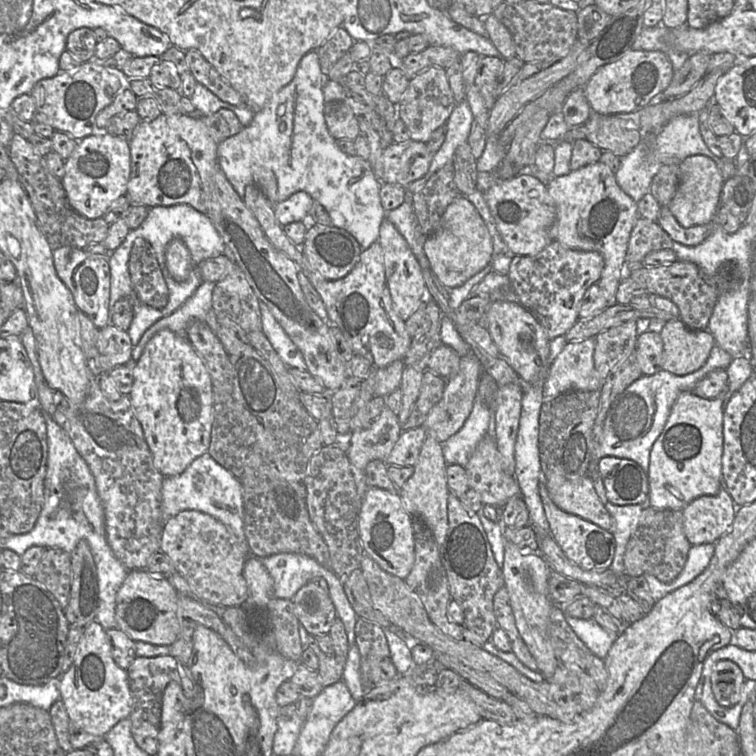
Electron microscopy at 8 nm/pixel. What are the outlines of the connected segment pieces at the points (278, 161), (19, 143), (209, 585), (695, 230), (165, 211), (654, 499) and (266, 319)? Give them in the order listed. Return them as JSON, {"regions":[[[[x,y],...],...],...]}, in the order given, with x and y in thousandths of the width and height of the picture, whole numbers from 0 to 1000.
{"regions":[[[[418,67],[403,71],[386,107],[362,124],[317,176],[287,192],[288,222],[319,262],[325,246],[340,246],[337,222],[356,225],[365,237],[364,270],[392,254],[407,255],[431,276],[438,298],[463,308],[480,331],[500,319],[504,295],[512,287],[534,313],[560,358],[566,353],[560,335],[562,313],[553,304],[545,267],[537,262],[526,275],[511,280],[501,258],[504,241],[489,216],[452,201],[437,177],[429,153],[427,114],[433,106]]],[[[17,176],[12,205],[45,275],[52,300],[70,328],[93,325],[112,329],[120,321],[138,320],[144,307],[143,295],[136,287],[114,288],[94,274],[82,241],[65,226],[60,208],[48,201],[38,185]]],[[[243,675],[217,690],[212,729],[229,743],[261,792],[287,808],[319,802],[328,790],[323,749],[333,735],[327,714],[317,714],[286,685],[262,675]]],[[[876,272],[869,294],[890,319],[907,325],[921,325],[929,321],[940,311],[946,300],[946,292],[930,298],[903,300],[884,272]]],[[[233,270],[197,275],[190,294],[183,302],[173,303],[163,321],[143,339],[147,361],[146,411],[152,399],[171,390],[173,422],[169,434],[175,427],[180,403],[194,403],[208,409],[218,406],[214,411],[216,418],[226,417],[269,373],[263,358],[257,358],[245,372],[234,372],[224,362],[218,347],[218,331],[230,315],[243,319],[258,351],[272,343],[296,337],[299,333],[299,325],[280,292],[251,271]]],[[[918,517],[901,519],[877,570],[860,597],[856,624],[858,668],[868,673],[902,675],[918,660],[947,655],[955,643],[956,526],[931,528]]],[[[344,398],[347,439],[357,451],[376,481],[384,487],[406,489],[399,466],[386,452],[354,406]]]]}

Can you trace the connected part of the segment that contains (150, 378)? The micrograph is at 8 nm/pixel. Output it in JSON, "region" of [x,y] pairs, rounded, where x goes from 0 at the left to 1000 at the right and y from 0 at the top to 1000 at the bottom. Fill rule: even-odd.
{"region":[[[222,435],[209,438],[194,452],[180,478],[176,497],[176,511],[169,524],[202,602],[204,615],[218,631],[238,628],[259,606],[276,595],[283,554],[279,497],[246,443]]]}

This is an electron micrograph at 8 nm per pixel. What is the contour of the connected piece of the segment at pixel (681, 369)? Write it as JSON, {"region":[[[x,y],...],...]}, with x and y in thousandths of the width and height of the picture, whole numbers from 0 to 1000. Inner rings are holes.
{"region":[[[899,421],[881,426],[872,440],[877,451],[876,488],[894,496],[913,495],[927,487],[947,456],[942,440],[914,435]]]}

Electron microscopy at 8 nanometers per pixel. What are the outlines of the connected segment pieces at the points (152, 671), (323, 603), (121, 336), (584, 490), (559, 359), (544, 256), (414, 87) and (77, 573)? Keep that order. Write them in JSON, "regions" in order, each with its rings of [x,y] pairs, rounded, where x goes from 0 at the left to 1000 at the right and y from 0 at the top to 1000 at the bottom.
{"regions":[[[[224,866],[206,869],[181,868],[167,885],[175,922],[175,939],[169,951],[173,954],[173,970],[181,985],[194,997],[209,995],[209,971],[213,959],[214,927],[221,906],[231,901],[237,903],[247,922],[257,917],[257,905],[247,889],[247,882],[231,869]]],[[[410,767],[386,790],[388,808],[411,841],[435,839],[447,816],[434,780]]],[[[148,429],[132,434],[127,451],[128,471],[116,475],[118,487],[128,497],[175,476],[177,456],[169,439]]],[[[729,627],[722,644],[737,672],[811,705],[811,685],[791,657],[780,630],[753,635],[741,627]]],[[[787,446],[750,452],[728,483],[718,505],[718,528],[728,530],[753,517],[794,516],[798,503],[786,484]]],[[[731,317],[718,331],[705,339],[679,337],[671,365],[688,396],[688,401],[700,410],[721,437],[726,450],[749,440],[766,423],[766,409],[775,385],[788,376],[799,356],[798,339],[787,332],[769,332],[749,327]]],[[[569,87],[541,104],[540,116],[525,138],[525,146],[541,173],[542,184],[563,189],[575,172],[589,165],[603,139],[590,93]]],[[[112,714],[93,731],[95,770],[86,816],[94,829],[112,831],[127,819],[131,803],[130,759],[124,735]]]]}

